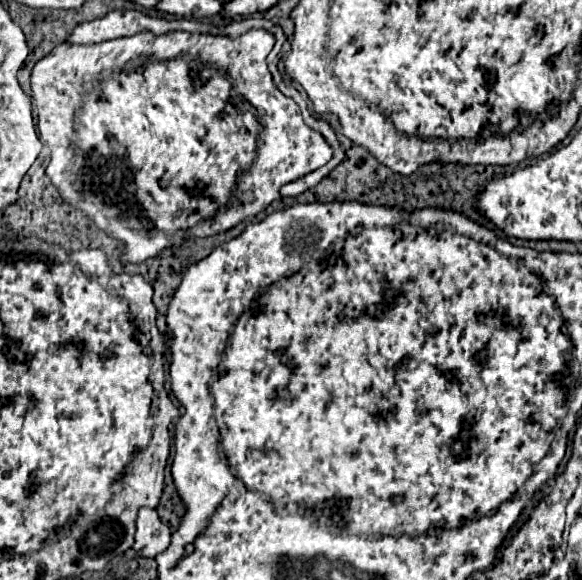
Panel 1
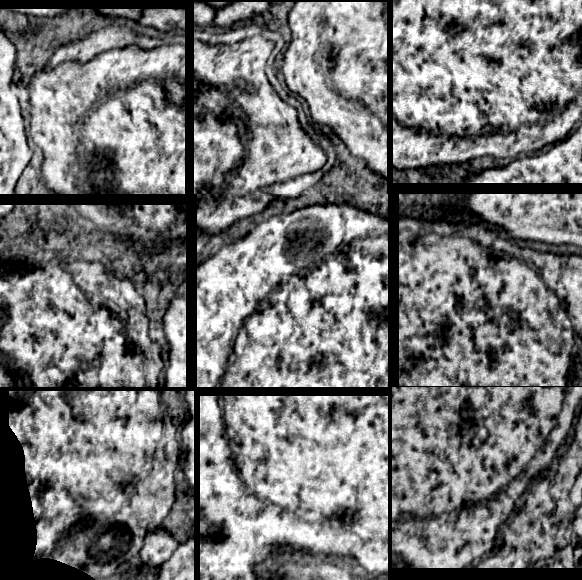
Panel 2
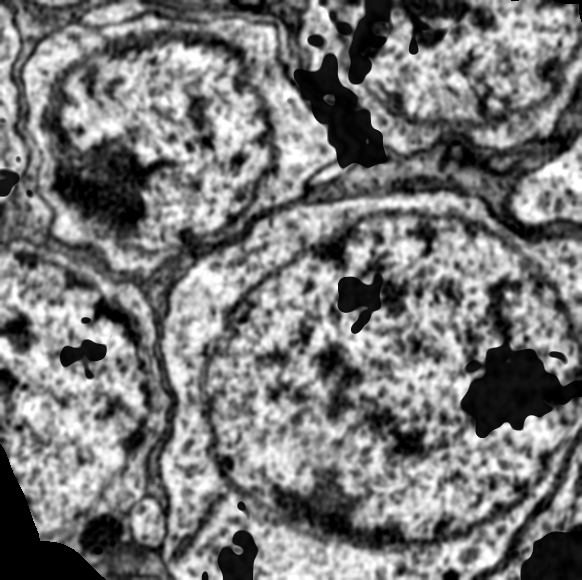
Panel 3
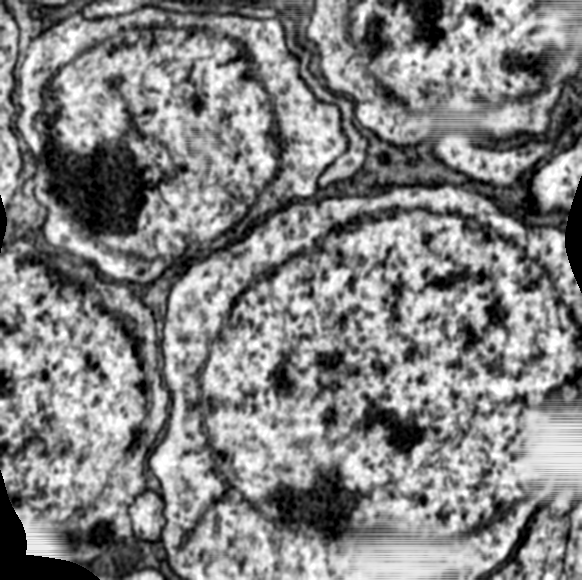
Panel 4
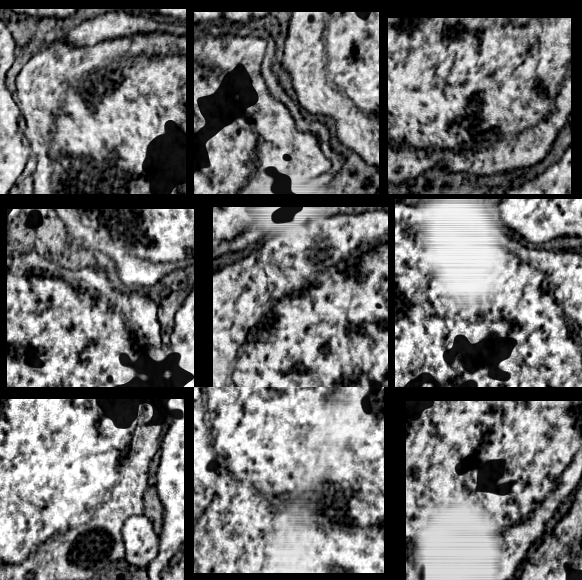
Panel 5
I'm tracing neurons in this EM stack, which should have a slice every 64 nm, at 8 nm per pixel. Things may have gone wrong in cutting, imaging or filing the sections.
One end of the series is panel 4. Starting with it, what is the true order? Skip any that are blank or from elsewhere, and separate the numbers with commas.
4, 3, 5, 1, 2

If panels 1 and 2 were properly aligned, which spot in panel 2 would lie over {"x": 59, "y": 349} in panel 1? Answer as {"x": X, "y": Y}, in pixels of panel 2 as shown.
{"x": 51, "y": 360}

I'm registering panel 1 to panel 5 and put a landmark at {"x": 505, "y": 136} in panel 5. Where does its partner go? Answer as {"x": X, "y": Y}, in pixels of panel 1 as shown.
{"x": 517, "y": 118}

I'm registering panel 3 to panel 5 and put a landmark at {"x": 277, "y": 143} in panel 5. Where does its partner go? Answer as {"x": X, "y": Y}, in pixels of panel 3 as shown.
{"x": 286, "y": 132}

